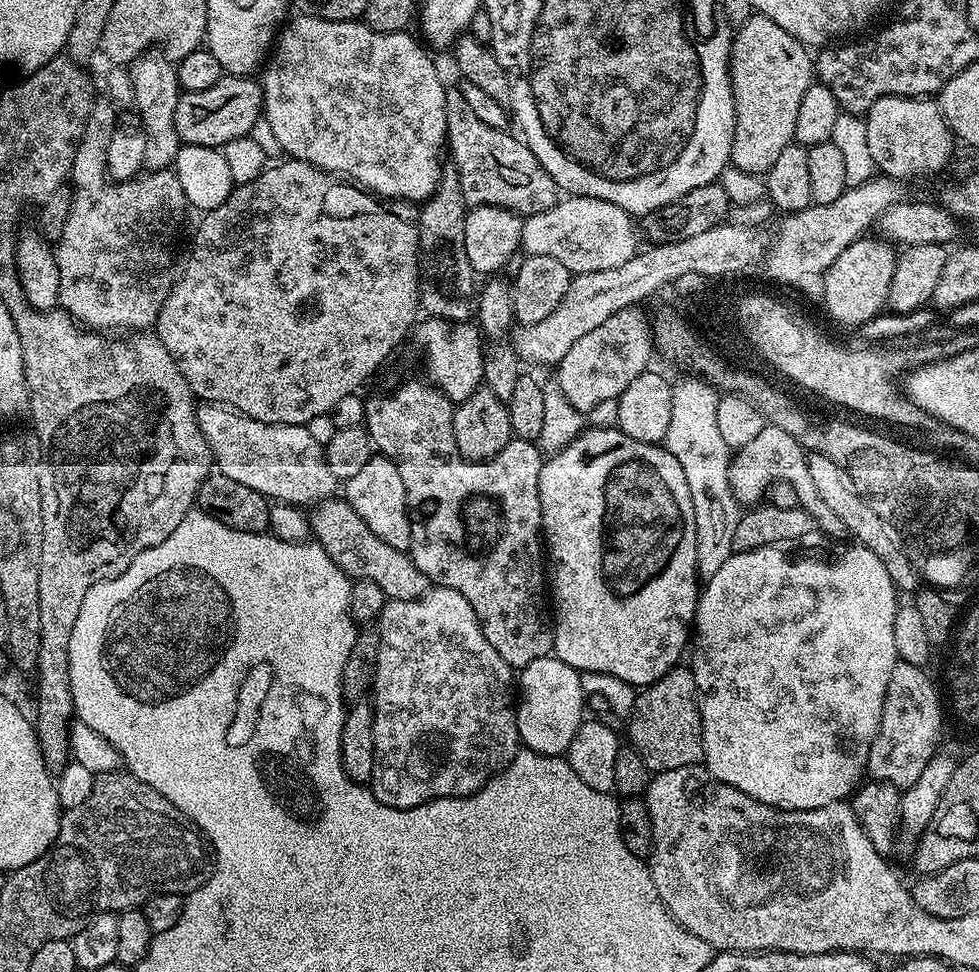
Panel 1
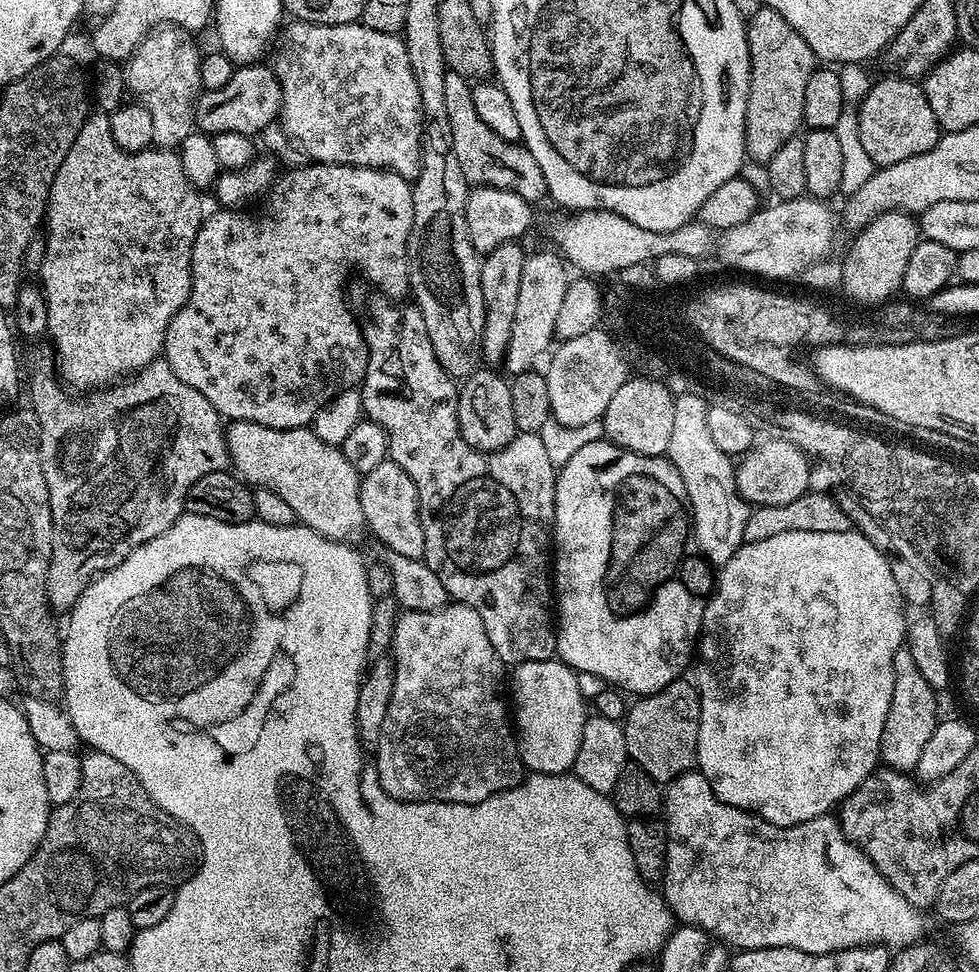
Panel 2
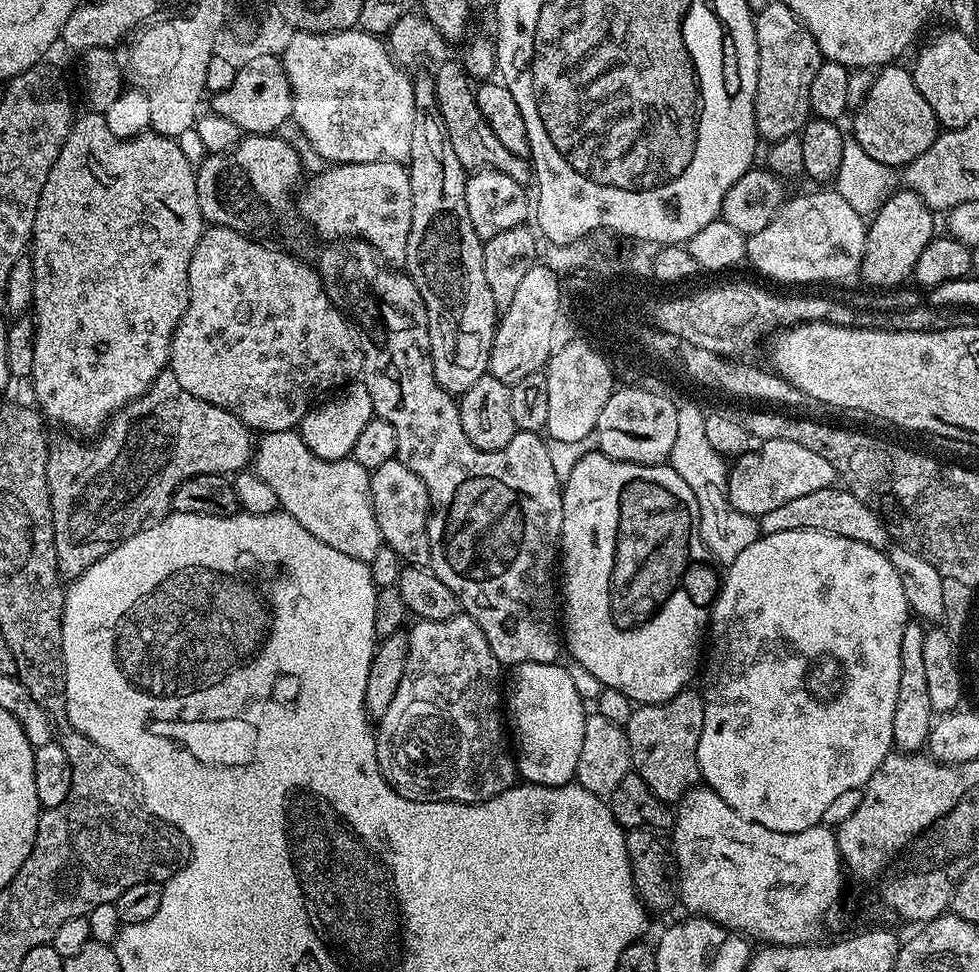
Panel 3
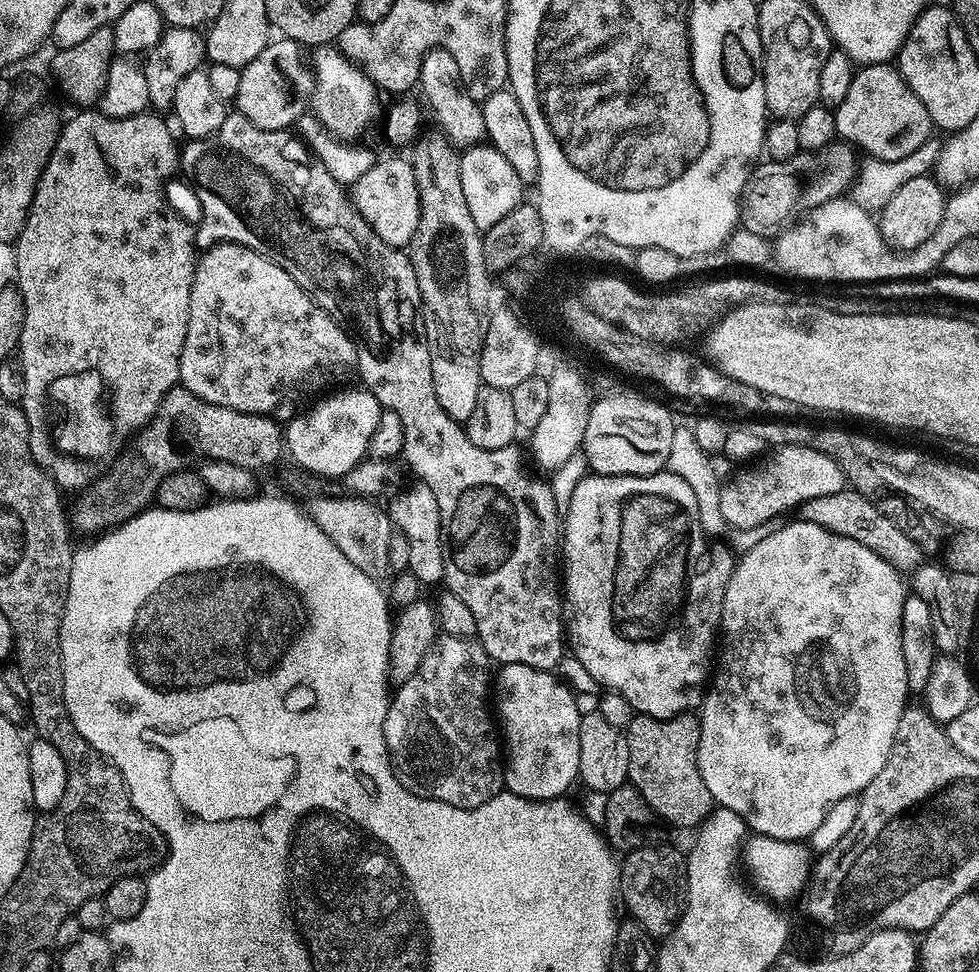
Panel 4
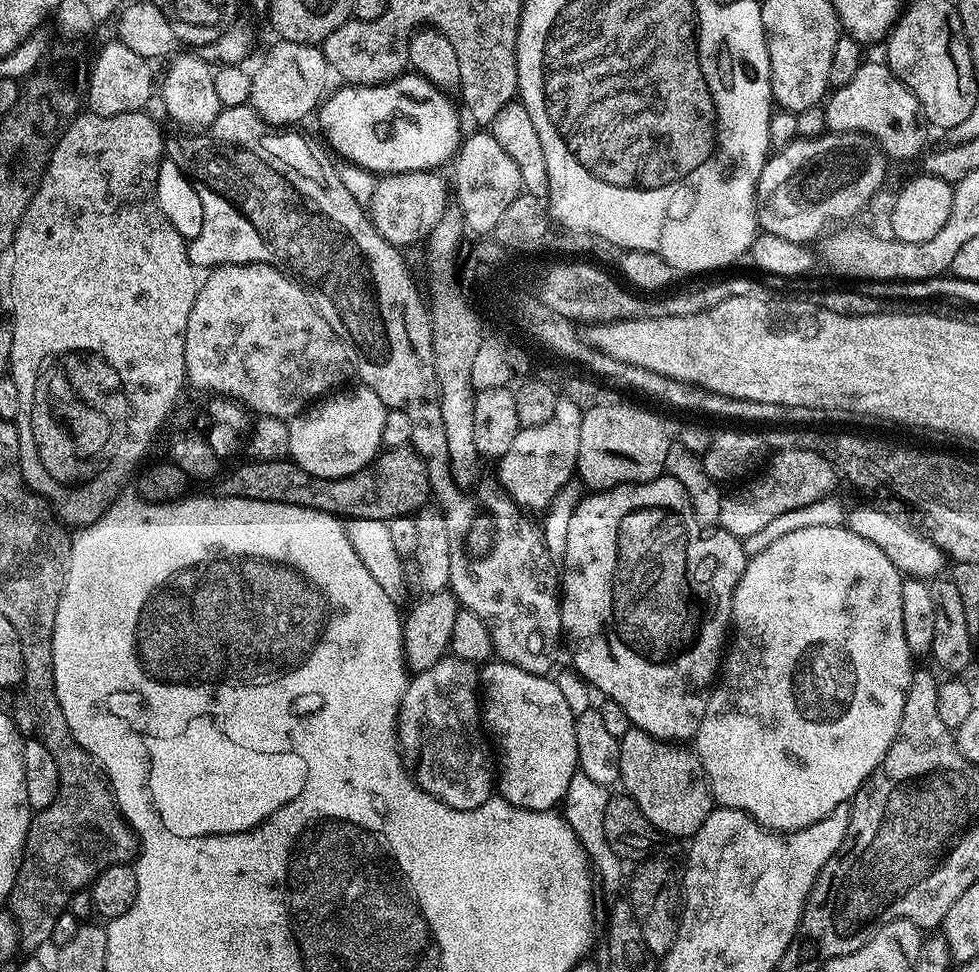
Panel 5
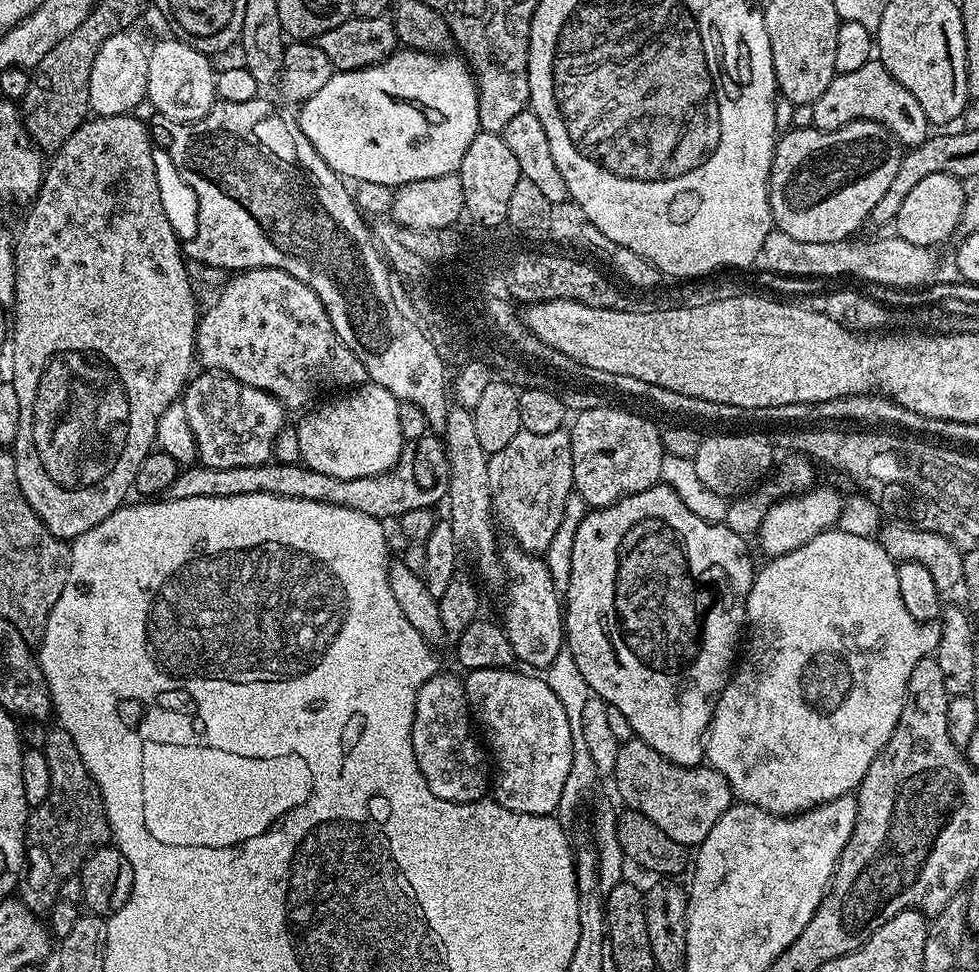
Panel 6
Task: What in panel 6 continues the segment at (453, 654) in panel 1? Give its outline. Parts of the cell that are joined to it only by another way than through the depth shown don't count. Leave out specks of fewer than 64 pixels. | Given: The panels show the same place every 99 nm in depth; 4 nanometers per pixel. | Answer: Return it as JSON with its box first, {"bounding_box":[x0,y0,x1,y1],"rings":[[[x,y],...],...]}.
{"bounding_box":[412,674,490,804],"rings":[[[437,674],[424,683],[416,699],[412,745],[422,778],[426,778],[426,786],[430,786],[438,798],[446,798],[446,802],[469,804],[489,795],[490,756],[474,727],[468,695],[459,675]]]}

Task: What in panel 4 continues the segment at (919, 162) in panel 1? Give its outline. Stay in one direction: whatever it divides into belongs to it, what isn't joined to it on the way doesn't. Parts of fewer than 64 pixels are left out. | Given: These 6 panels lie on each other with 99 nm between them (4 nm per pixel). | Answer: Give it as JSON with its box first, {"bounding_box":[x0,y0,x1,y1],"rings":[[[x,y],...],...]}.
{"bounding_box":[835,64,934,160],"rings":[[[870,64],[861,67],[856,77],[850,82],[850,90],[840,104],[835,105],[836,135],[857,149],[860,148],[869,157],[880,160],[905,158],[914,150],[918,150],[933,135],[934,125],[930,114],[926,114],[926,106],[918,102],[918,94],[910,90],[910,86],[902,78],[899,67],[887,64]]]}

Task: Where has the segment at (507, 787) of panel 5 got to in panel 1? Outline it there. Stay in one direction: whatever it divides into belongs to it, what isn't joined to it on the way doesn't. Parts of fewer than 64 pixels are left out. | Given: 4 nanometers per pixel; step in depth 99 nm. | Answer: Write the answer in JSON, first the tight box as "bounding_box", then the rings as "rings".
{"bounding_box":[515,654,586,756],"rings":[[[554,654],[534,658],[518,672],[518,699],[515,701],[516,729],[521,745],[527,751],[543,756],[564,756],[574,734],[586,719],[586,695],[582,690],[581,673],[566,666]]]}

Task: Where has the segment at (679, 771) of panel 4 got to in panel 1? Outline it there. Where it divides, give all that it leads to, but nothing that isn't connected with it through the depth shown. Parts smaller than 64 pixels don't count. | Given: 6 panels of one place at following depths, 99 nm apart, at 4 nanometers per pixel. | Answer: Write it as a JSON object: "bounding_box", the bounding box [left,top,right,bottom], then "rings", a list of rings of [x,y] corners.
{"bounding_box":[627,667,704,773],"rings":[[[691,667],[671,668],[662,678],[647,685],[637,695],[636,704],[627,717],[631,747],[646,762],[649,773],[674,770],[678,766],[699,764],[704,758],[700,702]]]}

